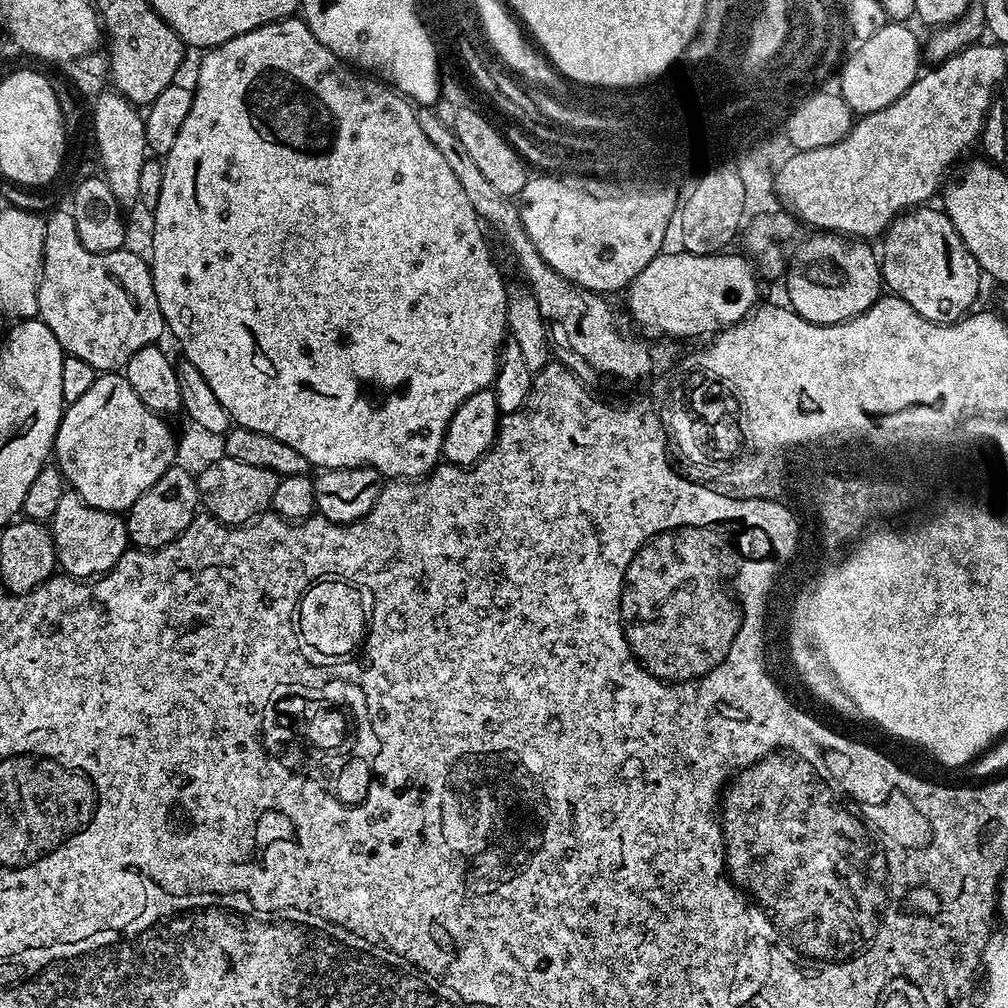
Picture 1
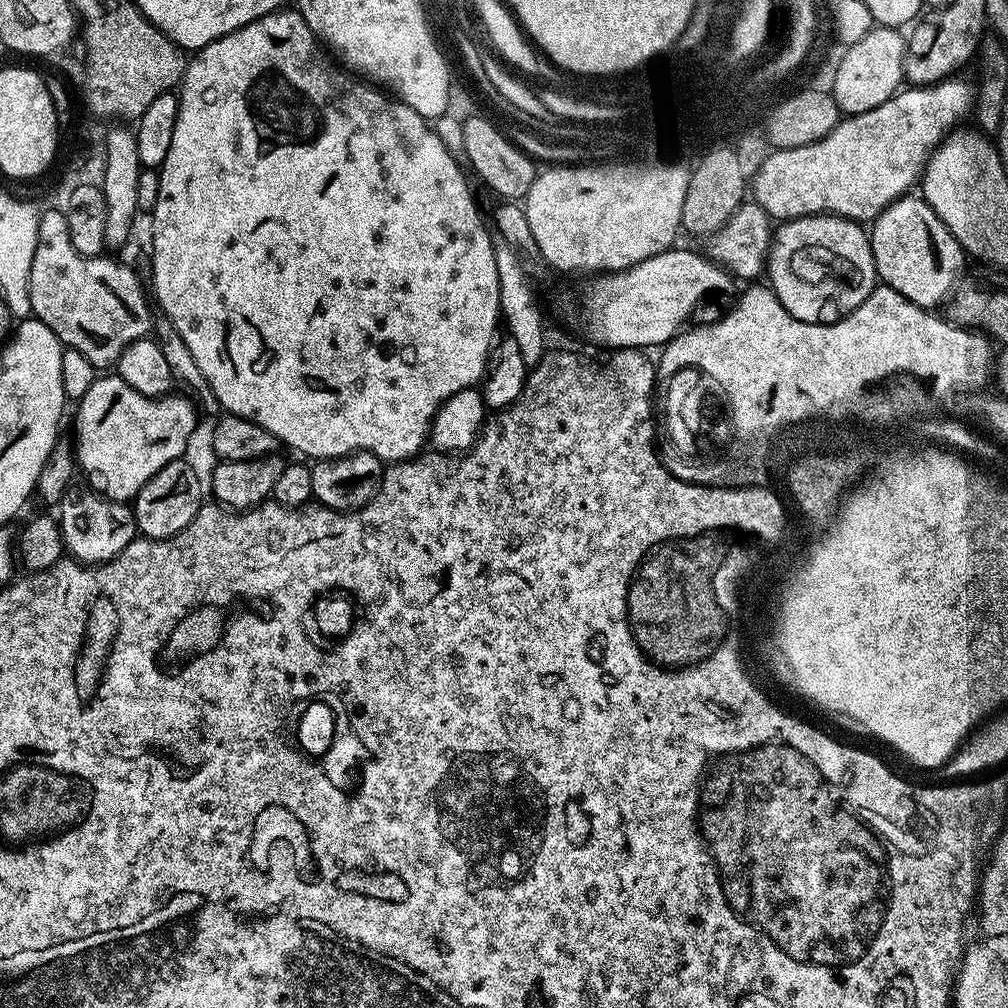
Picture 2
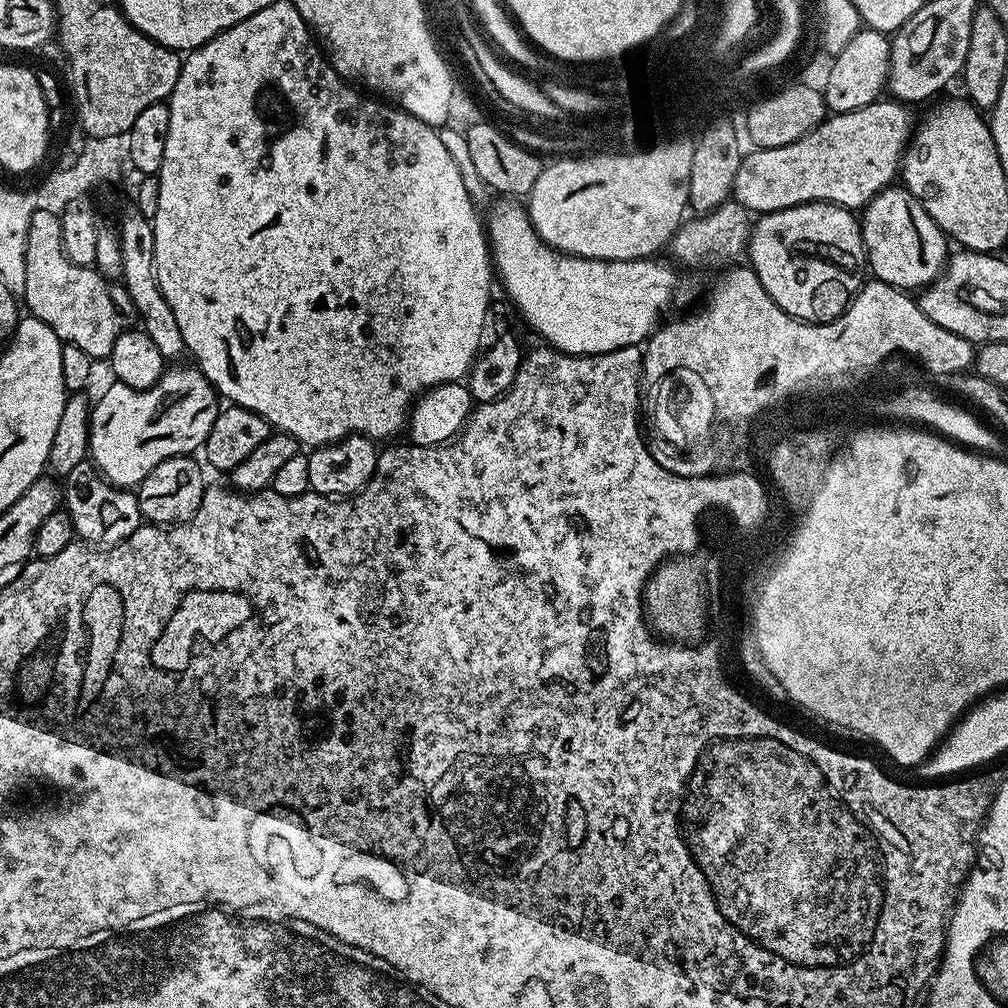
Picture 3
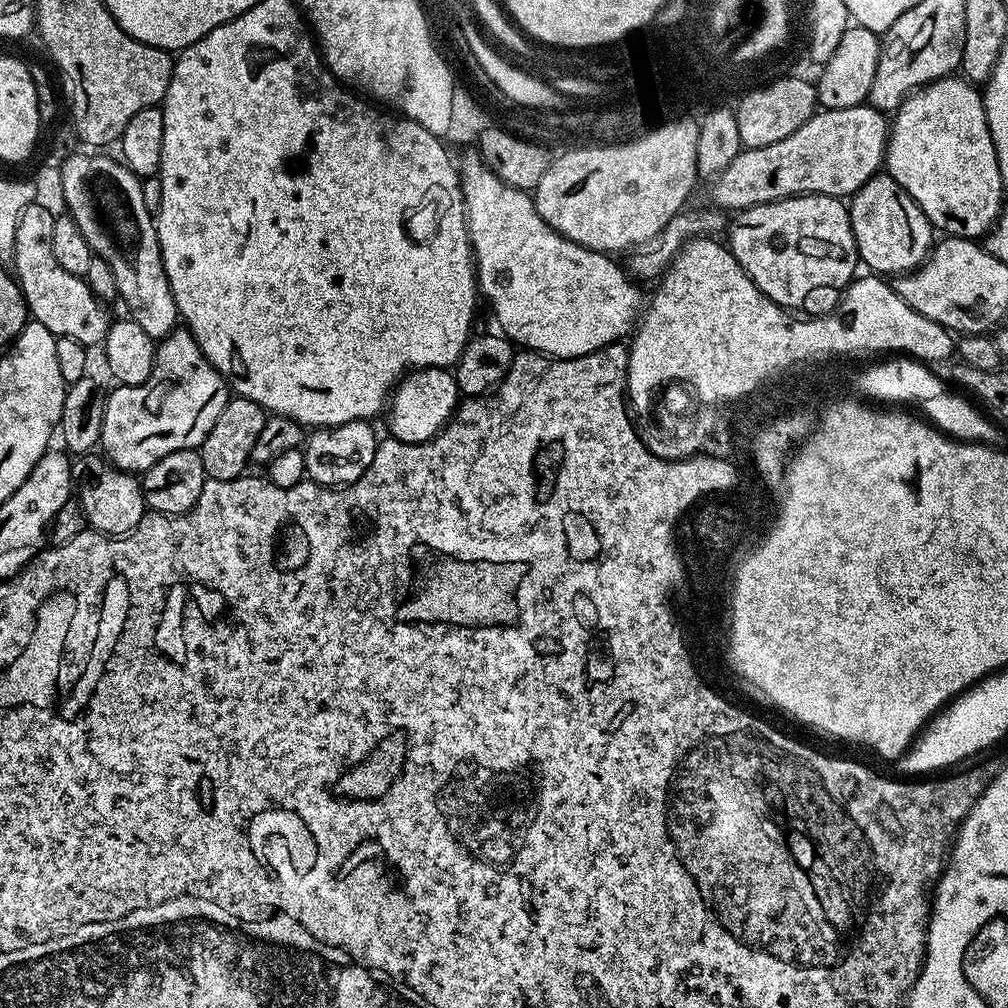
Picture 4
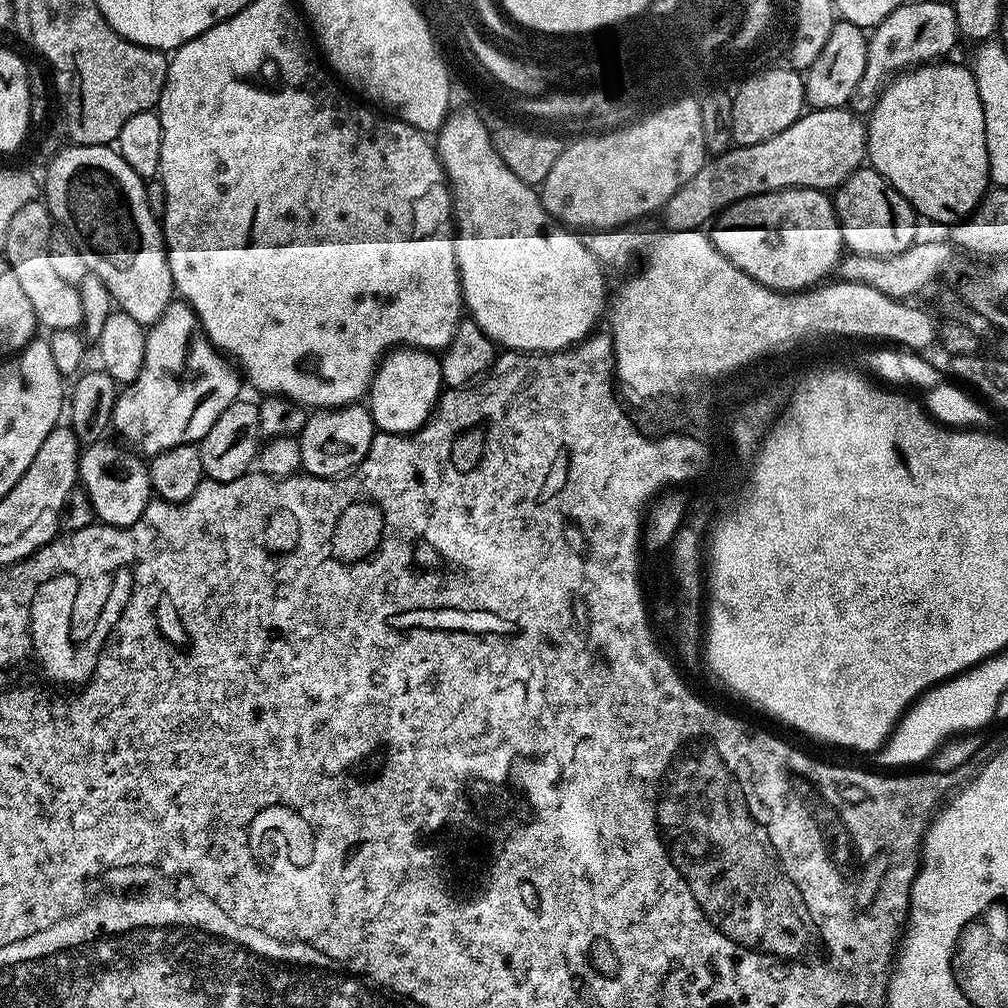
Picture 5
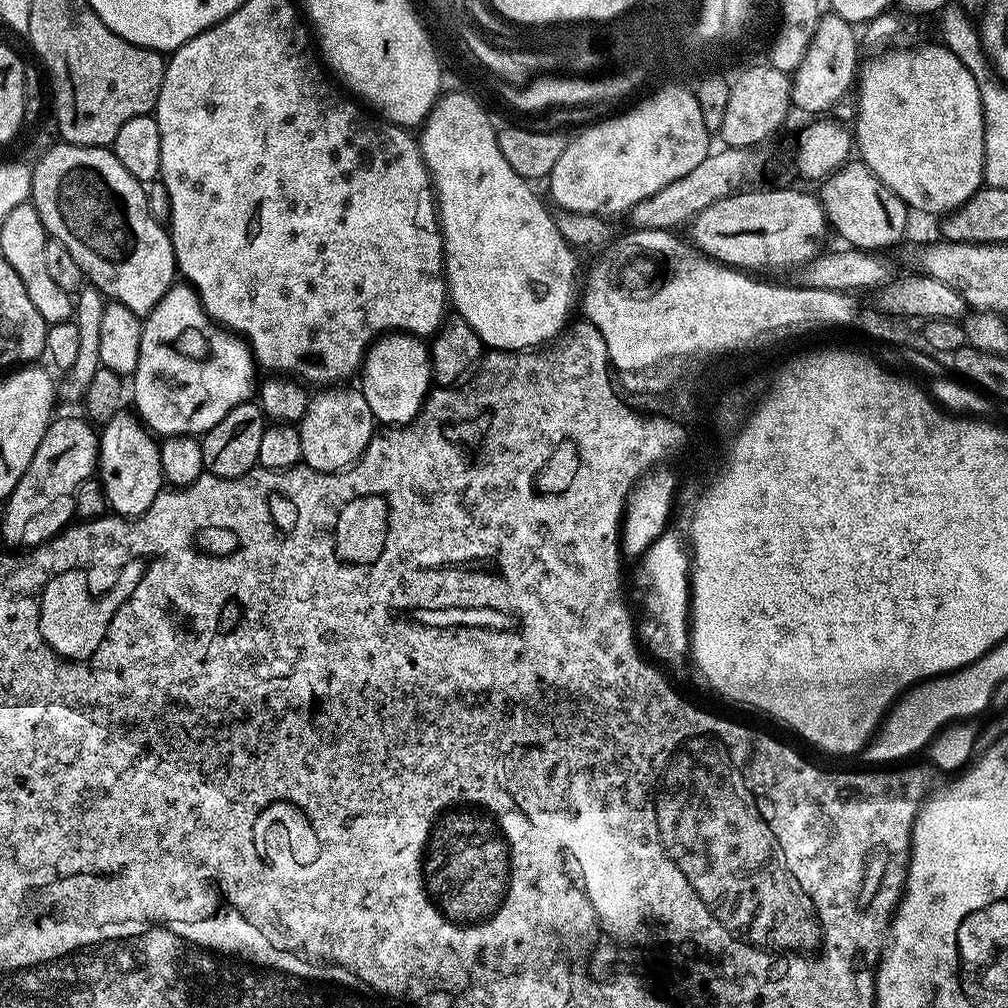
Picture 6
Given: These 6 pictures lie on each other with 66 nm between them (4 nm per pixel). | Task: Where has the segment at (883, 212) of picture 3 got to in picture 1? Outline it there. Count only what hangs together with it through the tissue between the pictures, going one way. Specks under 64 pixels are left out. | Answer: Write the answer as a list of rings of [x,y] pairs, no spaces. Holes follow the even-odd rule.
[[[917,206],[907,212],[901,212],[888,226],[882,237],[884,256],[882,252],[882,284],[891,295],[901,296],[922,318],[933,320],[936,324],[954,324],[963,320],[973,311],[972,303],[980,292],[982,273],[974,254],[966,250],[966,242],[954,230],[954,222],[950,222],[943,210],[933,206]]]

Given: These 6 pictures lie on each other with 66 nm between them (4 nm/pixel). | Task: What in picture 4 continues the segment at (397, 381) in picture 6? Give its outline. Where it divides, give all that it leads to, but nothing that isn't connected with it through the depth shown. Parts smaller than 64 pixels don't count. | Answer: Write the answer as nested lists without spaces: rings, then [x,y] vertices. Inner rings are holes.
[[[417,368],[396,385],[386,408],[391,439],[407,444],[432,440],[447,426],[461,401],[455,375],[446,368]]]

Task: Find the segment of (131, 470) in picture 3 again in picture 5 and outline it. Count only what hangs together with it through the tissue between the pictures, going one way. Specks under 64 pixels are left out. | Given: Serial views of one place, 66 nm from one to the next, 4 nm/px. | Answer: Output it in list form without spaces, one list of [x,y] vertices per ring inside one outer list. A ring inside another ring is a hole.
[[[179,298],[173,299],[172,303],[168,304],[162,318],[151,325],[147,333],[146,358],[142,362],[142,370],[136,381],[119,393],[111,427],[121,436],[119,437],[121,441],[129,440],[124,442],[131,445],[137,453],[151,458],[174,446],[196,444],[200,441],[210,430],[210,426],[218,422],[218,414],[222,414],[222,410],[236,403],[241,395],[242,376],[230,363],[229,357],[215,348],[205,336],[195,310]]]

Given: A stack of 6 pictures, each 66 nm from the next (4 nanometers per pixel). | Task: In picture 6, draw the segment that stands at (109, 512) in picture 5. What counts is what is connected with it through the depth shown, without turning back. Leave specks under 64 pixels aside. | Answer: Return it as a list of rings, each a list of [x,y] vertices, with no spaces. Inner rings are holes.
[[[121,410],[114,414],[99,433],[98,483],[104,492],[105,505],[115,515],[135,518],[150,510],[166,481],[157,437],[145,428],[139,416],[128,412]]]

